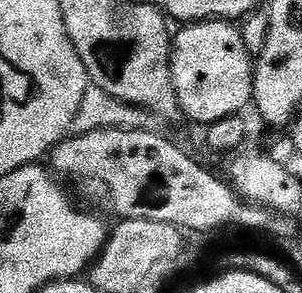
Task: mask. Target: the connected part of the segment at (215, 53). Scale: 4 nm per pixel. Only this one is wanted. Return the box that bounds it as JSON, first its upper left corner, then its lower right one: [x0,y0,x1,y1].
[171,20,254,124]

